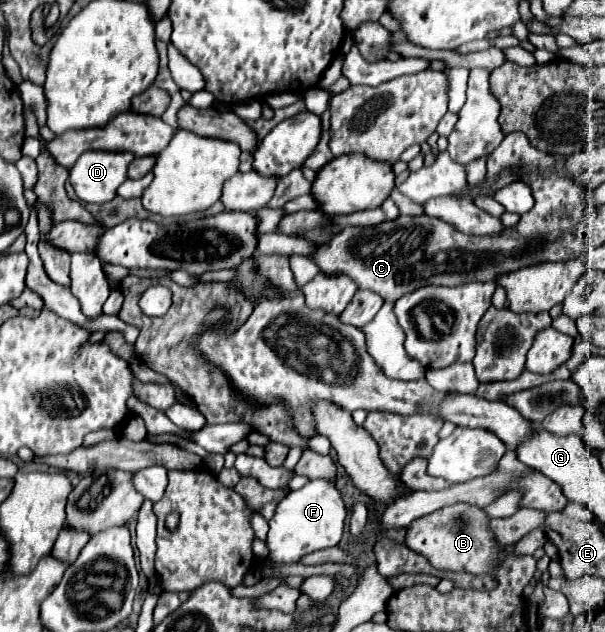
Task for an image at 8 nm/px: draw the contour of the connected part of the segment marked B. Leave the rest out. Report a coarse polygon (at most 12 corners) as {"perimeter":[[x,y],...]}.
{"perimeter":[[457,503],[411,523],[405,545],[445,571],[487,573],[489,517]]}

